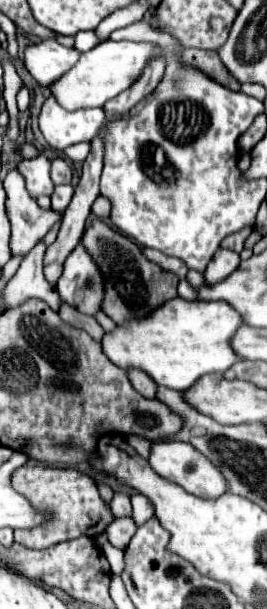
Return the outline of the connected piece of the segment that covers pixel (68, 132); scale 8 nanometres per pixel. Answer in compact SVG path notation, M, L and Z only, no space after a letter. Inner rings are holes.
M49 97L43 103L39 115L41 133L51 133L51 145L55 145L55 149L59 151L65 147L65 143L91 141L103 127L103 123L103 109L67 111L59 105L59 101L55 101L55 97ZM59 137L63 137L63 141L59 141Z

